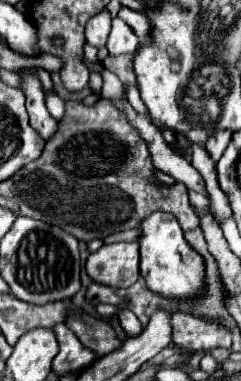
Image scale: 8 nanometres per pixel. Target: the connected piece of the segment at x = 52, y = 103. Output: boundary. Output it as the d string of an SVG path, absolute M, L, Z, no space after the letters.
M46 94L46 108L48 108L48 112L52 112L52 116L56 120L60 120L64 116L64 100L58 98L56 94Z

